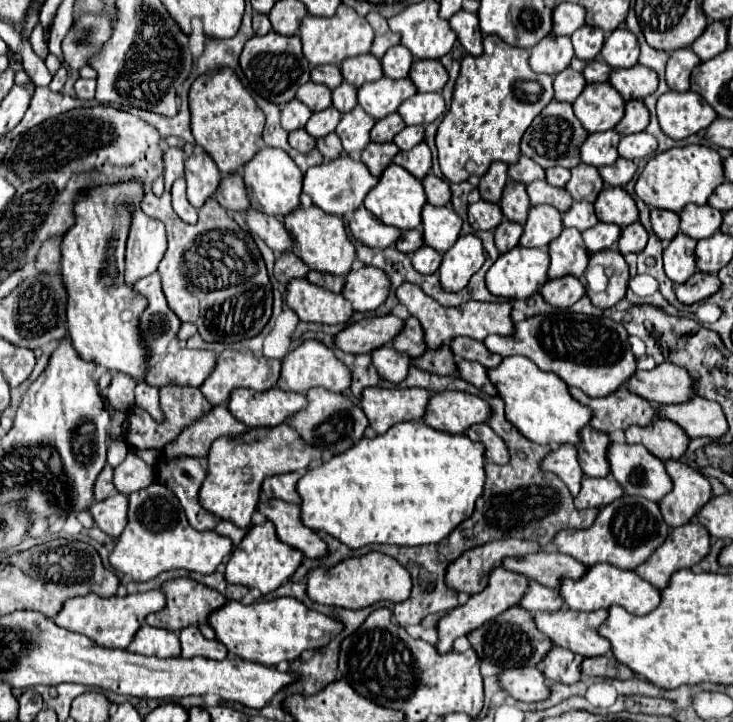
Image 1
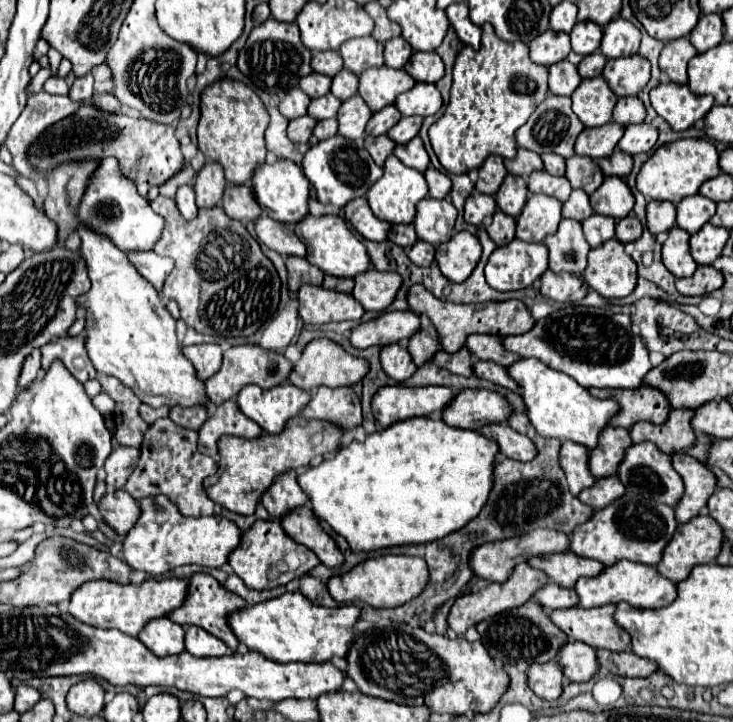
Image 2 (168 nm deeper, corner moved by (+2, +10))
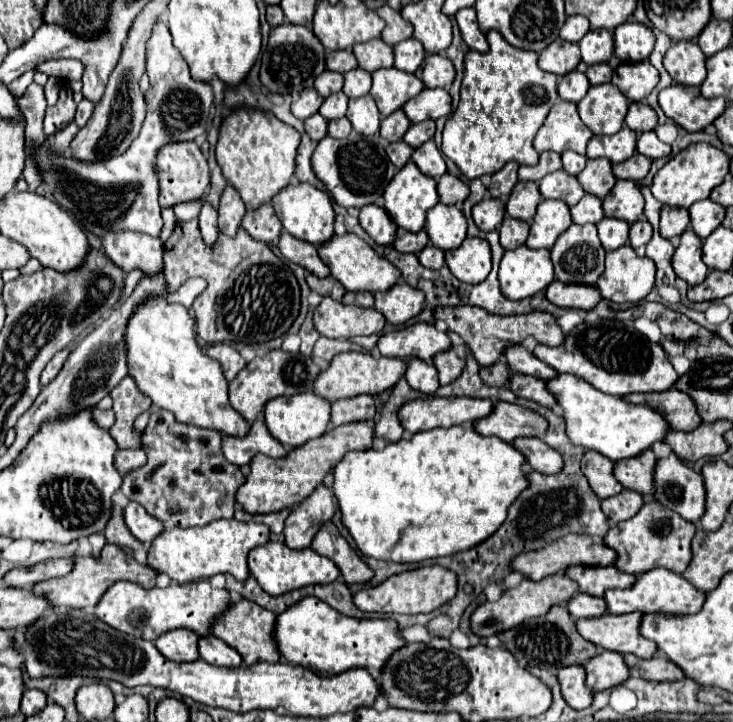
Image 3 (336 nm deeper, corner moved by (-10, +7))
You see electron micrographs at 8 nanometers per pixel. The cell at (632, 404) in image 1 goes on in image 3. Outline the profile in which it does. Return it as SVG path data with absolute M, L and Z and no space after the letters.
M670 388L666 392L656 392L656 394L630 394L626 396L626 400L632 404L644 404L654 408L668 420L668 424L674 430L690 432L702 424L692 398L676 388Z

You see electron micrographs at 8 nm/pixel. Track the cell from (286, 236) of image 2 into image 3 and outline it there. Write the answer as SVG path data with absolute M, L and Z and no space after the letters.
M282 232L280 242L278 242L278 250L282 252L284 258L288 258L290 262L306 268L314 276L318 276L318 278L330 276L330 268L320 260L320 256L316 252L316 246L304 244L302 240L296 240L294 236L290 236L288 232Z

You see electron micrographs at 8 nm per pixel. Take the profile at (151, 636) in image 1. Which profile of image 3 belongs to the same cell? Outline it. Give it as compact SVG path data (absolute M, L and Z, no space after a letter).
M170 630L162 634L156 648L174 662L194 662L198 660L198 636L192 630Z

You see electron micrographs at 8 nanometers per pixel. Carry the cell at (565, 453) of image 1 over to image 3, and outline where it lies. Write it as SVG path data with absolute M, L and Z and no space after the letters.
M586 450L582 458L582 472L586 474L596 496L602 500L616 496L624 490L624 486L620 486L620 482L614 476L614 462L602 456L600 452Z

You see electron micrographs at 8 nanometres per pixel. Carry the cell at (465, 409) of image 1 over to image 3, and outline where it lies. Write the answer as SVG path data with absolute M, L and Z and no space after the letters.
M496 402L494 412L474 424L476 432L482 436L498 436L504 442L514 442L516 438L544 438L548 430L548 420L532 412L530 408Z

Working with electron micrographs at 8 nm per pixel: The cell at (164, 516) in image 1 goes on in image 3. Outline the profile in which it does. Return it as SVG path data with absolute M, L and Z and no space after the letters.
M216 520L204 528L186 528L186 530L166 530L152 542L148 554L148 566L156 572L168 574L174 582L186 584L214 574L232 574L236 580L244 582L248 572L248 552L256 546L268 544L270 528L256 522L238 522L238 520Z

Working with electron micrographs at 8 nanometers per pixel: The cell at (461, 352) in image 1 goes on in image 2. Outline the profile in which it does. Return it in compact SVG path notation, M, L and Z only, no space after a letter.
M474 333L474 335L468 337L468 341L466 341L466 349L468 349L474 357L478 357L478 359L482 359L482 361L494 361L494 363L504 365L504 367L508 367L508 365L512 365L514 361L520 359L518 355L514 355L514 353L510 353L510 351L506 351L506 349L502 347L500 337L492 337L492 335Z

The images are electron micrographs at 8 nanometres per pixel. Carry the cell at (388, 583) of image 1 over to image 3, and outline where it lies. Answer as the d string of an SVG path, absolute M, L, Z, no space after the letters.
M428 566L428 568L418 568L418 570L390 576L386 582L382 582L376 588L364 588L354 596L354 602L362 612L428 614L438 610L448 600L452 600L456 592L458 592L458 584L456 584L456 574L452 570L446 570L442 566Z

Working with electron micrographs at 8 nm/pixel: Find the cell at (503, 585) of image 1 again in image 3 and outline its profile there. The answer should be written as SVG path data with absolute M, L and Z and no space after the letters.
M556 574L556 576L548 576L540 582L534 580L522 580L520 586L516 588L508 588L500 600L496 602L484 602L482 606L478 606L472 614L472 630L478 636L494 636L500 632L506 632L508 628L516 628L520 626L524 620L536 618L536 616L544 616L552 606L568 602L572 596L576 596L580 592L578 584L574 580L570 580L566 574Z

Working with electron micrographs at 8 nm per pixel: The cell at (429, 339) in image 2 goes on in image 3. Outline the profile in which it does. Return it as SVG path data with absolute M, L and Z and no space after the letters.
M452 346L448 352L442 352L440 356L434 358L434 366L440 374L440 384L452 384L456 376L464 370L466 364L466 350L462 346Z

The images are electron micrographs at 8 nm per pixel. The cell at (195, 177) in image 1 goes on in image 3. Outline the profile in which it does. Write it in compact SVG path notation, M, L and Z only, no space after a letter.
M226 186L222 198L220 198L220 208L218 208L218 224L220 232L226 236L236 236L240 222L244 218L246 206L240 200L238 192L232 186Z

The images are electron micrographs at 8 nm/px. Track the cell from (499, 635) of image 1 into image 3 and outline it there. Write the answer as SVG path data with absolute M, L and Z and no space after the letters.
M564 604L552 606L546 616L532 618L518 628L498 634L498 638L504 642L504 648L514 654L516 660L524 662L526 666L540 666L552 674L570 664L586 664L596 656L596 646L578 634L576 624L570 620L570 612Z

